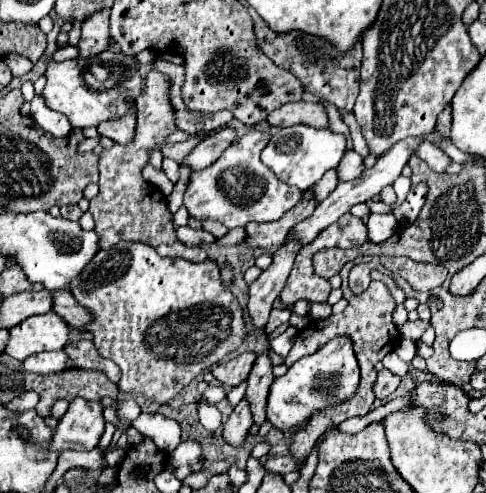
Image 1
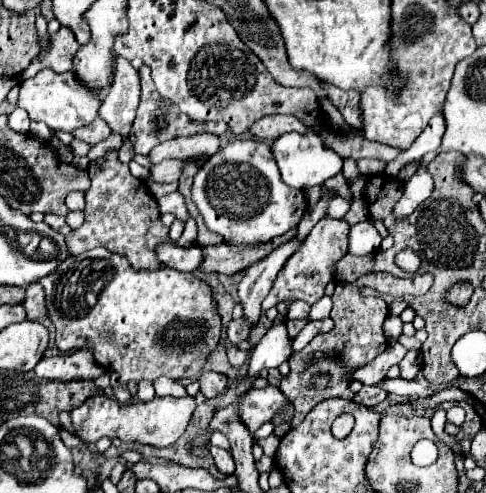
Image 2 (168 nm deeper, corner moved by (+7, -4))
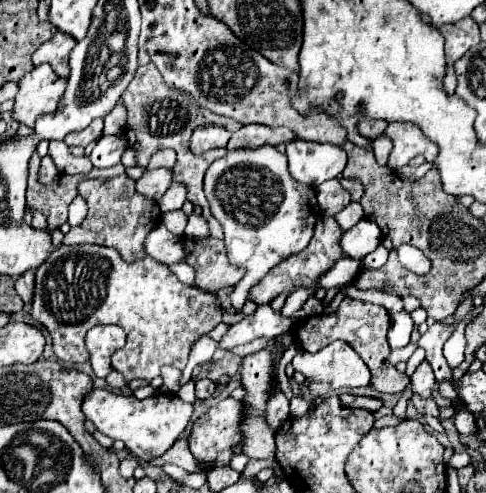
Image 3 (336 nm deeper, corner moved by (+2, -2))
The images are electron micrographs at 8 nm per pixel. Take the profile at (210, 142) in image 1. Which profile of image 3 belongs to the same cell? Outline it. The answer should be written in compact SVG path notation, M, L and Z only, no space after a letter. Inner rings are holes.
M156 168L156 170L146 170L142 178L136 180L136 190L146 196L148 200L158 202L162 194L168 190L172 182L172 170L166 168Z

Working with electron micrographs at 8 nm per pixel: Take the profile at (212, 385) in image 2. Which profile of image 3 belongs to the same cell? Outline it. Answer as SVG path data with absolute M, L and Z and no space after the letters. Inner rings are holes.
M204 376L196 380L196 398L206 400L206 398L210 398L214 394L214 390L216 390L216 384L212 380L208 380Z

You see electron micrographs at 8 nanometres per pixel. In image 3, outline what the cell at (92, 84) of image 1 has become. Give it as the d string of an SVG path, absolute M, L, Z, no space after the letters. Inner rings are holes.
M50 64L34 66L30 74L18 80L18 94L14 98L12 118L20 124L32 126L40 114L56 112L64 88L66 80L58 78Z

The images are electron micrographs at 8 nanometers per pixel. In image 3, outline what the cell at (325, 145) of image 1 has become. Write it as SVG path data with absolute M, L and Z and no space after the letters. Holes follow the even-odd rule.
M292 140L286 146L288 168L294 180L318 186L342 174L346 166L346 152L334 144Z

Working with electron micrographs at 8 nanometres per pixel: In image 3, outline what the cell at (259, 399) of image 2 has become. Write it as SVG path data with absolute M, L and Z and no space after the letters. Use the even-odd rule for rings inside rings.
M224 398L222 402L212 406L204 416L200 416L194 422L188 444L190 444L194 458L202 464L204 470L230 464L232 456L236 454L236 452L232 452L232 448L240 442L240 432L238 432L240 420L242 420L242 402L238 402L234 398Z

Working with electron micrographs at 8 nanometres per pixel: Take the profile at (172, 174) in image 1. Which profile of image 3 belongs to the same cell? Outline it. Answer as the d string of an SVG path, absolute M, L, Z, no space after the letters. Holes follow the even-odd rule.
M170 184L162 200L158 202L158 208L160 212L170 212L170 210L182 208L184 202L186 202L186 188L182 184Z

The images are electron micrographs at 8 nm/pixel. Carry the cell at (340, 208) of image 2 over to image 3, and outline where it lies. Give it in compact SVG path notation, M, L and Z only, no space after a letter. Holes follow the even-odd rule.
M336 178L330 182L322 182L322 186L316 186L316 194L320 210L328 216L338 214L344 208L344 204L350 202L350 192L344 190Z

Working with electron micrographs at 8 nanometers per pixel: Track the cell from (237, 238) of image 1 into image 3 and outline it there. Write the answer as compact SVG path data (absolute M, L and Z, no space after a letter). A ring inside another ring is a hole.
M160 222L144 240L144 252L162 262L162 264L174 264L174 262L184 262L184 246L182 238L174 236L172 232L166 230L166 226Z

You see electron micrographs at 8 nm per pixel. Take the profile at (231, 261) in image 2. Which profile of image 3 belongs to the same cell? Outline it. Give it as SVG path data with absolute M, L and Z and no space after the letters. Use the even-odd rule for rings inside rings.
M185 236L183 245L187 251L186 264L196 270L194 286L206 292L218 292L226 286L236 286L244 270L230 264L223 240L208 237L195 239Z

